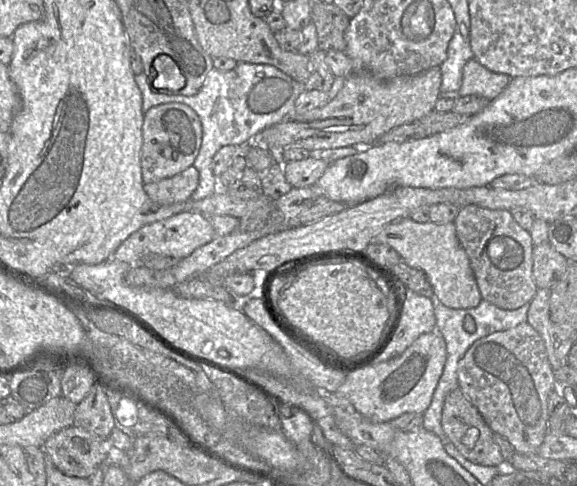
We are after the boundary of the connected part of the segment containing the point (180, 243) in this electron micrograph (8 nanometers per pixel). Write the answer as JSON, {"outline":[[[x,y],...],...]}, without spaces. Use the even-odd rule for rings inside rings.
{"outline":[[[182,212],[175,214],[167,219],[142,226],[120,245],[120,247],[113,254],[113,258],[121,262],[126,262],[130,266],[142,265],[142,260],[149,254],[169,256],[177,260],[181,260],[190,256],[191,253],[193,253],[199,247],[212,241],[214,237],[215,232],[210,222],[210,218],[205,217],[199,212]]]}

